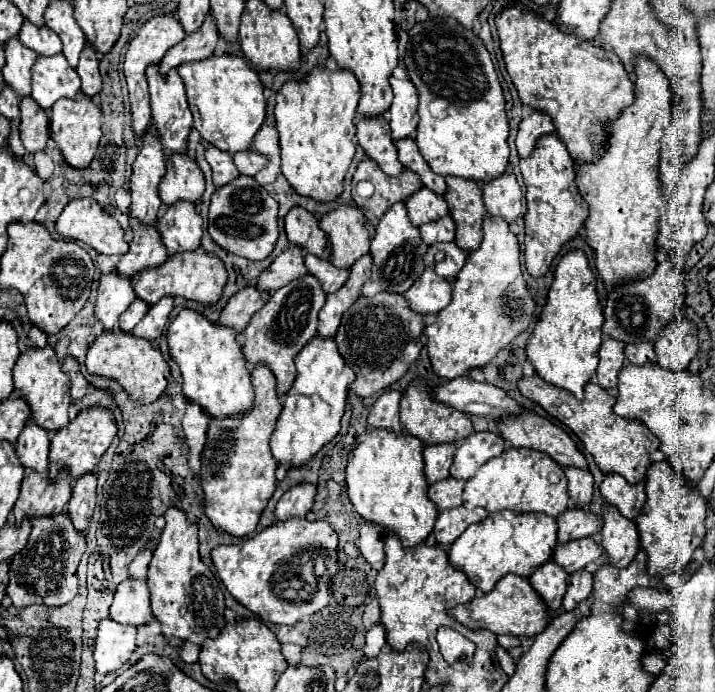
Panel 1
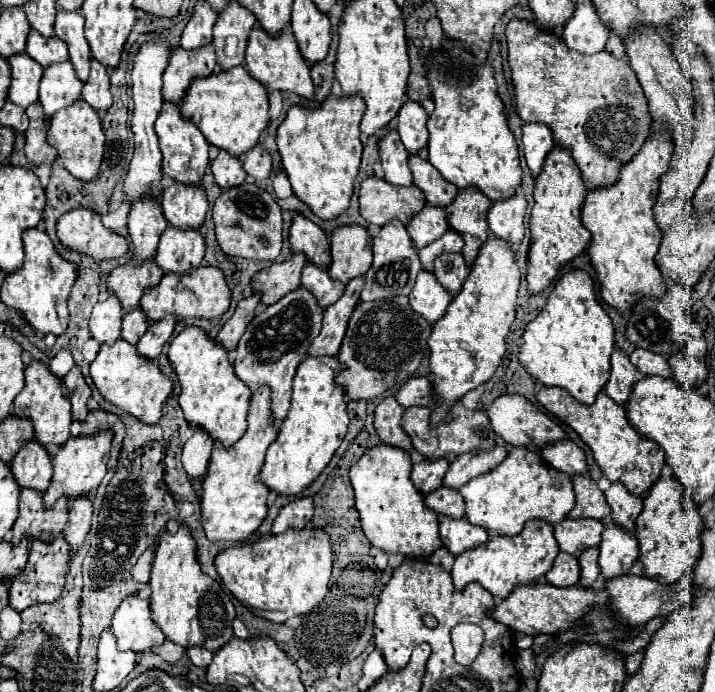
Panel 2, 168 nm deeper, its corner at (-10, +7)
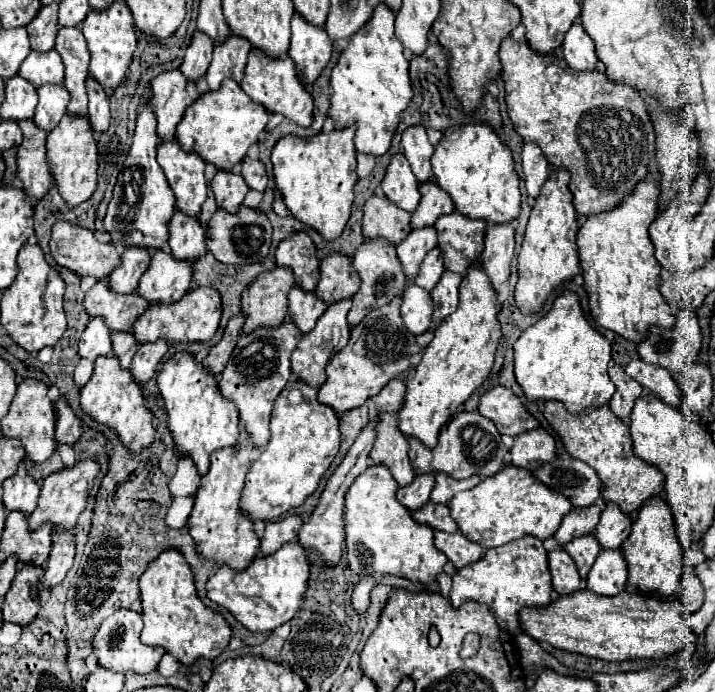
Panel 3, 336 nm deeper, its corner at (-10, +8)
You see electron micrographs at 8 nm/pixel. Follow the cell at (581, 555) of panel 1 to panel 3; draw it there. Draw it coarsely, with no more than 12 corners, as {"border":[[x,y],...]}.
{"border":[[600,506],[572,508],[554,538],[562,544],[570,538],[594,532]]}

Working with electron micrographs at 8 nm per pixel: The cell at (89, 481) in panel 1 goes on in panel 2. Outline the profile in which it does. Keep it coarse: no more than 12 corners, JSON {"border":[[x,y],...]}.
{"border":[[88,495],[70,501],[64,529],[74,551],[84,543],[92,523]]}

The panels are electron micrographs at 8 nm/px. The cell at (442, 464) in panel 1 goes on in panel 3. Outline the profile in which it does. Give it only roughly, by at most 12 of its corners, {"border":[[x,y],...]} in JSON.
{"border":[[418,478],[396,492],[402,506],[414,512],[428,502],[434,478]]}

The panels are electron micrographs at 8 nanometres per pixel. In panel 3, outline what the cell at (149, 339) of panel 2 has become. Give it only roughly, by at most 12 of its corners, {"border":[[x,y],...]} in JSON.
{"border":[[166,342],[138,348],[130,374],[140,386],[154,376]]}

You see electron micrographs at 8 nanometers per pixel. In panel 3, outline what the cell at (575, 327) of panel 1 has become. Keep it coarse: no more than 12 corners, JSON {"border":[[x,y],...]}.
{"border":[[574,292],[514,344],[528,400],[570,414],[616,392],[610,342]]}

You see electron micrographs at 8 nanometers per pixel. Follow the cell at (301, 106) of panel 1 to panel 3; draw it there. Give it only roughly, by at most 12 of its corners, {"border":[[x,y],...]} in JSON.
{"border":[[354,126],[272,150],[290,214],[336,240],[356,184]]}

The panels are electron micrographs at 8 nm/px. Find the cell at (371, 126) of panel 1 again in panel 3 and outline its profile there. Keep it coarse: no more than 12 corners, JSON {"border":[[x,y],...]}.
{"border":[[402,154],[382,180],[390,202],[414,212],[420,202],[418,182]]}

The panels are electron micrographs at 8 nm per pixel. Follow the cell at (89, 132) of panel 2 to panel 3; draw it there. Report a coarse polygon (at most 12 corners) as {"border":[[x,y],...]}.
{"border":[[86,118],[48,134],[58,192],[76,208],[96,192],[98,150]]}

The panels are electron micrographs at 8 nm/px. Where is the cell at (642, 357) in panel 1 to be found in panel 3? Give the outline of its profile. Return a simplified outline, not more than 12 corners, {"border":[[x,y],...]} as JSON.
{"border":[[644,360],[624,370],[648,392],[670,406],[680,406],[682,394],[668,370]]}

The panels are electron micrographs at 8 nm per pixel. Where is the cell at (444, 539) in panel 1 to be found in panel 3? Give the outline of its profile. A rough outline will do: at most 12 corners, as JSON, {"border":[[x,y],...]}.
{"border":[[434,532],[434,546],[456,570],[484,556],[480,546],[462,534]]}

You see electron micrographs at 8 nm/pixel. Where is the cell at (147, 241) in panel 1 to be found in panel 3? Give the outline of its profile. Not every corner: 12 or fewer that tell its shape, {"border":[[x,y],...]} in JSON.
{"border":[[96,282],[82,302],[110,332],[132,332],[146,302]]}

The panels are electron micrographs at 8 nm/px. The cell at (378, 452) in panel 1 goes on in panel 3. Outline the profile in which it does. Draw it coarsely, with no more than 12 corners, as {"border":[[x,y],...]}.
{"border":[[384,466],[344,496],[348,568],[432,584],[448,558]]}

